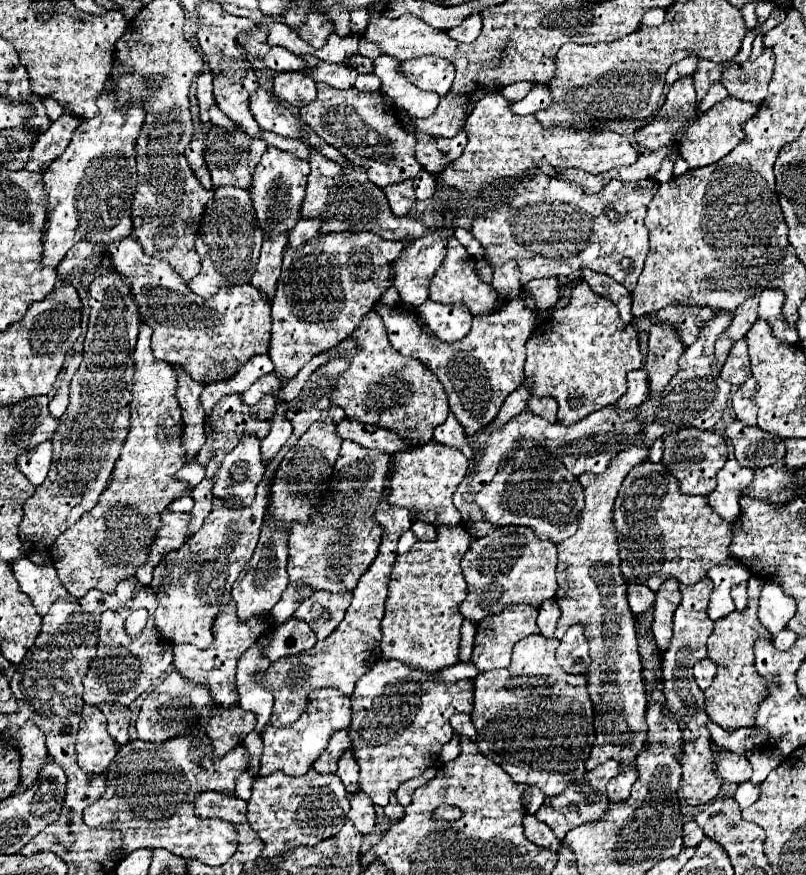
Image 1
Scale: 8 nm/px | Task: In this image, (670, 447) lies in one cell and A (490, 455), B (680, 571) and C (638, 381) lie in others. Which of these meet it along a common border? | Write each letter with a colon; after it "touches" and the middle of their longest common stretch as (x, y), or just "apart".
A: touches (688, 427)
B: touches (679, 482)
C: apart

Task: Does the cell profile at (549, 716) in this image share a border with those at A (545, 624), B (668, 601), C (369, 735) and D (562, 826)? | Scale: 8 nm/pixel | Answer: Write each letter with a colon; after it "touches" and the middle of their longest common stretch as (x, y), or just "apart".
A: touches (546, 636)
B: apart
C: touches (473, 696)
D: touches (567, 786)

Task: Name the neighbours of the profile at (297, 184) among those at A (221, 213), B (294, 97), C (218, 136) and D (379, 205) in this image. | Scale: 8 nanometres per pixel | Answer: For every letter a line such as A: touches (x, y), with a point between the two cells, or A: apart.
A: touches (256, 214)
B: apart
C: touches (255, 167)
D: touches (305, 191)

